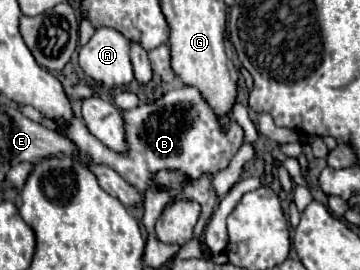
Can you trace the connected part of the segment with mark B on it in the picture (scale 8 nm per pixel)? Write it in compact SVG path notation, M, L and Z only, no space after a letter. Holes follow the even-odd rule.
M180 84L178 90L166 92L158 102L152 104L142 104L134 110L122 112L126 130L128 130L128 144L130 152L126 156L116 154L108 150L100 140L96 140L88 128L74 116L68 124L60 118L48 118L42 112L34 110L32 106L20 106L18 108L26 118L40 122L42 126L62 132L70 140L74 140L84 154L88 154L94 162L108 164L114 168L124 180L128 180L132 186L138 190L148 190L154 186L152 178L158 170L180 170L186 172L190 180L200 178L204 172L220 172L228 166L232 156L238 152L242 146L242 128L232 120L228 130L222 130L216 114L212 114L210 106L200 98L200 92L192 86ZM178 112L178 120L176 120ZM66 126L66 128L64 128Z

